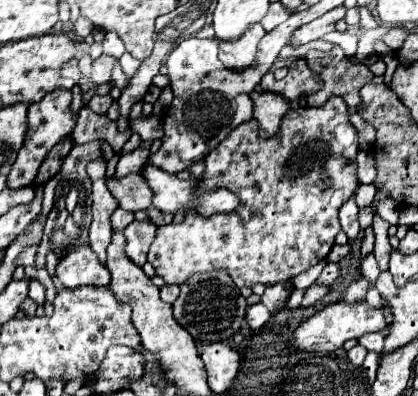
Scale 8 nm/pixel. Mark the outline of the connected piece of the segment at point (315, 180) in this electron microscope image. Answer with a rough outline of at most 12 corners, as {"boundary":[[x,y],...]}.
{"boundary":[[348,105],[252,119],[200,185],[230,215],[158,227],[166,283],[226,269],[238,287],[326,259],[356,193]]}

